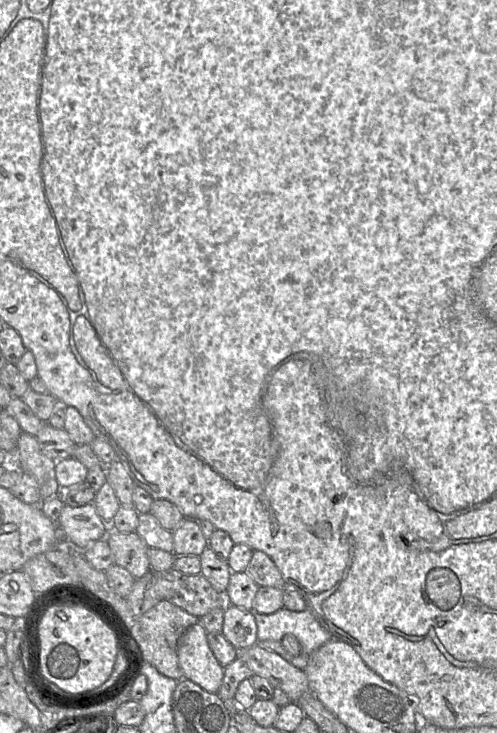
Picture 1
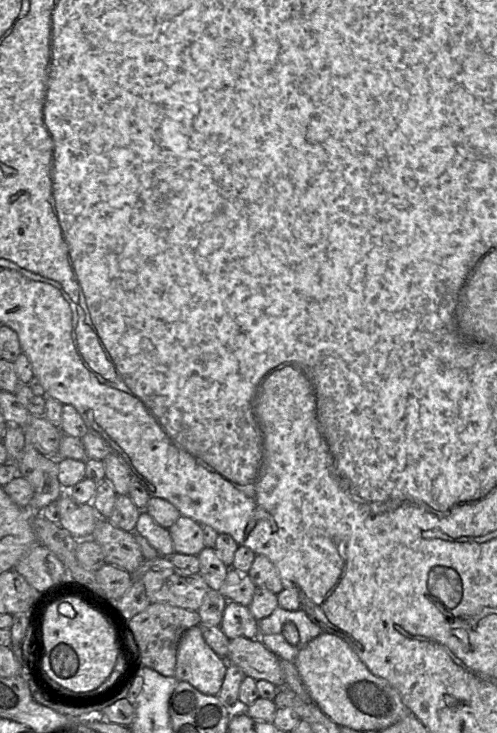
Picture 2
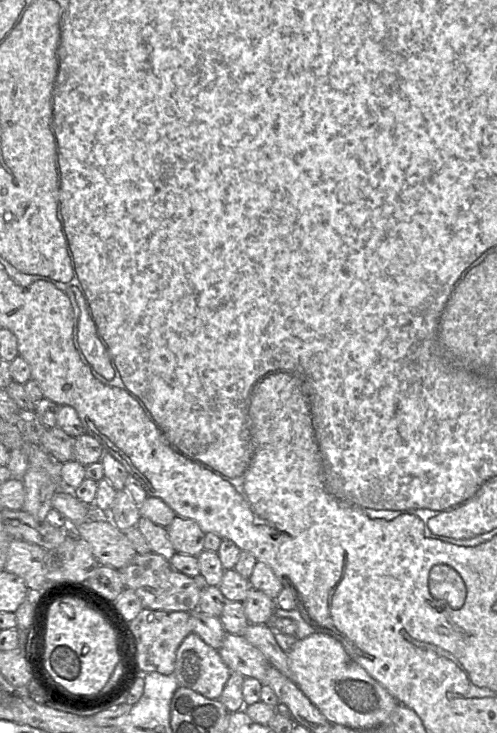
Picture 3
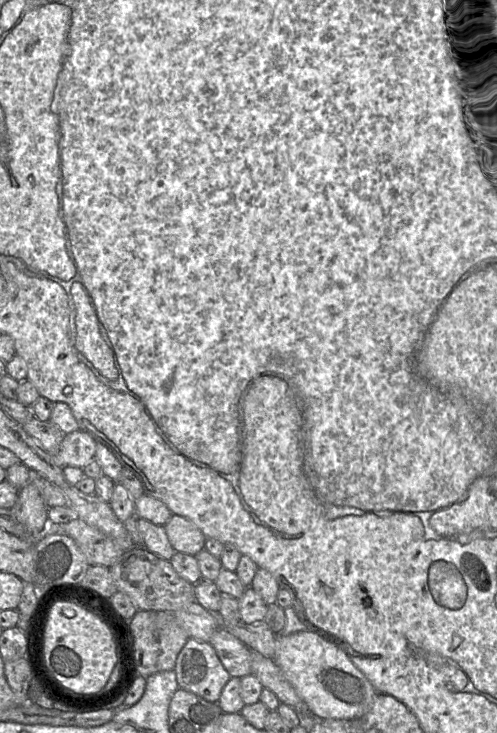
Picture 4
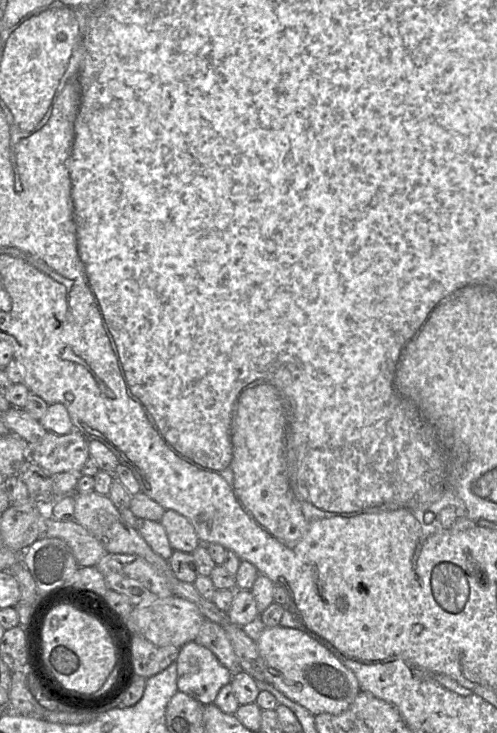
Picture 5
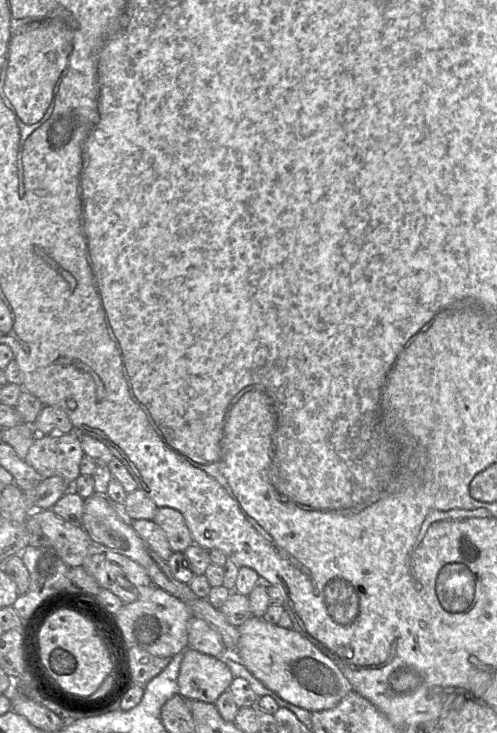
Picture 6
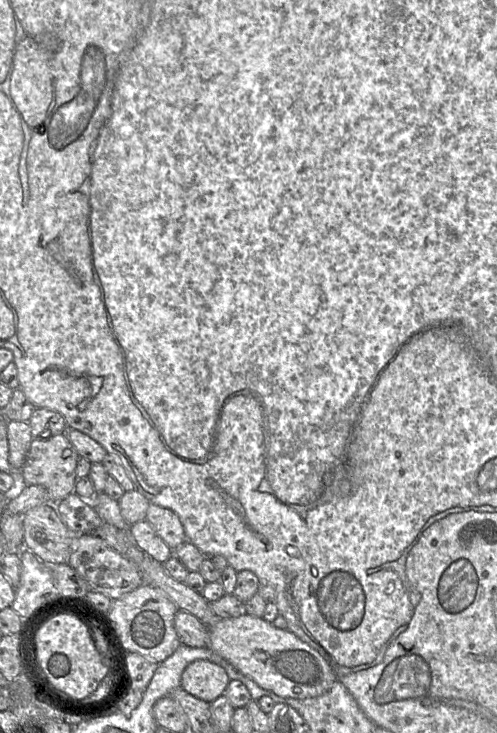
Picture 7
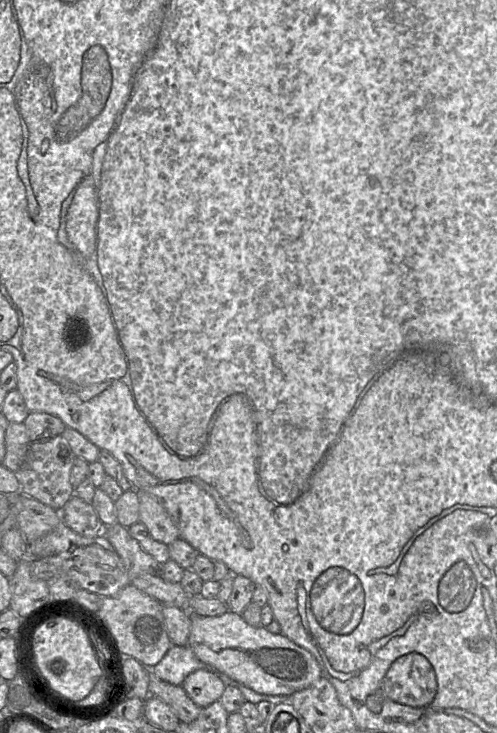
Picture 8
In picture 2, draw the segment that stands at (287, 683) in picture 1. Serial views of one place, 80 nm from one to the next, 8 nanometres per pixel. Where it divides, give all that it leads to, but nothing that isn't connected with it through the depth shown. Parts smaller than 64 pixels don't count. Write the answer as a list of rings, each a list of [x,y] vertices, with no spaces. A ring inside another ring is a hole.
[[[237,637],[230,640],[227,662],[238,666],[256,681],[267,680],[277,688],[285,686],[279,657],[259,639]]]

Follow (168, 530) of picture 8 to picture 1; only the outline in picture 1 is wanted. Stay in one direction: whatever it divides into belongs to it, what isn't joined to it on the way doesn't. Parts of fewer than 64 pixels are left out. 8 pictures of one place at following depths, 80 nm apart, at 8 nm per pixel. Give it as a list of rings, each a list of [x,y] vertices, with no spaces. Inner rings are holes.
[[[185,518],[172,531],[173,552],[178,556],[200,556],[208,547],[208,540],[202,534],[196,520]]]

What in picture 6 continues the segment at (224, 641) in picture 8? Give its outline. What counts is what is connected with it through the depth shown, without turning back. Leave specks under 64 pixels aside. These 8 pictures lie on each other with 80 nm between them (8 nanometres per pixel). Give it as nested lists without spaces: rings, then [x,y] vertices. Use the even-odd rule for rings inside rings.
[[[251,617],[238,627],[240,637],[236,648],[239,661],[267,688],[285,701],[308,711],[317,712],[334,708],[353,690],[337,664],[320,648],[294,629],[287,629],[270,624],[262,618]]]

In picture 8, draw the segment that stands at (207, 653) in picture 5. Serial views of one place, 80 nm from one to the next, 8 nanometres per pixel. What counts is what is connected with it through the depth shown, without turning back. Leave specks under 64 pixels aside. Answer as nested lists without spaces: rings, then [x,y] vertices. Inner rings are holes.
[[[199,669],[186,677],[182,687],[196,705],[205,708],[220,700],[226,685],[217,674]]]

